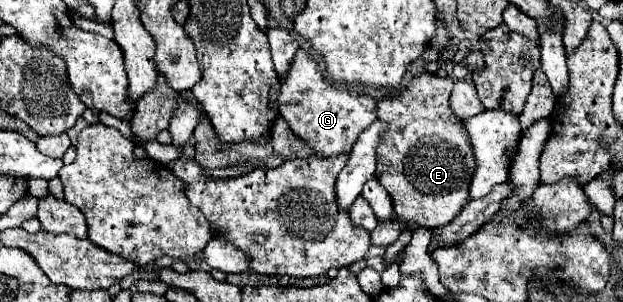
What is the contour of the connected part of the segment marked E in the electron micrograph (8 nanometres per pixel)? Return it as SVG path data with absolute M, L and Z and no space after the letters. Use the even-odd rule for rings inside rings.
M422 73L400 97L378 103L378 119L386 121L390 127L376 151L376 179L390 193L398 221L378 223L370 233L372 245L392 245L408 223L432 229L446 225L468 203L468 187L476 169L476 157L464 125L454 119L448 107L452 85L452 79Z

